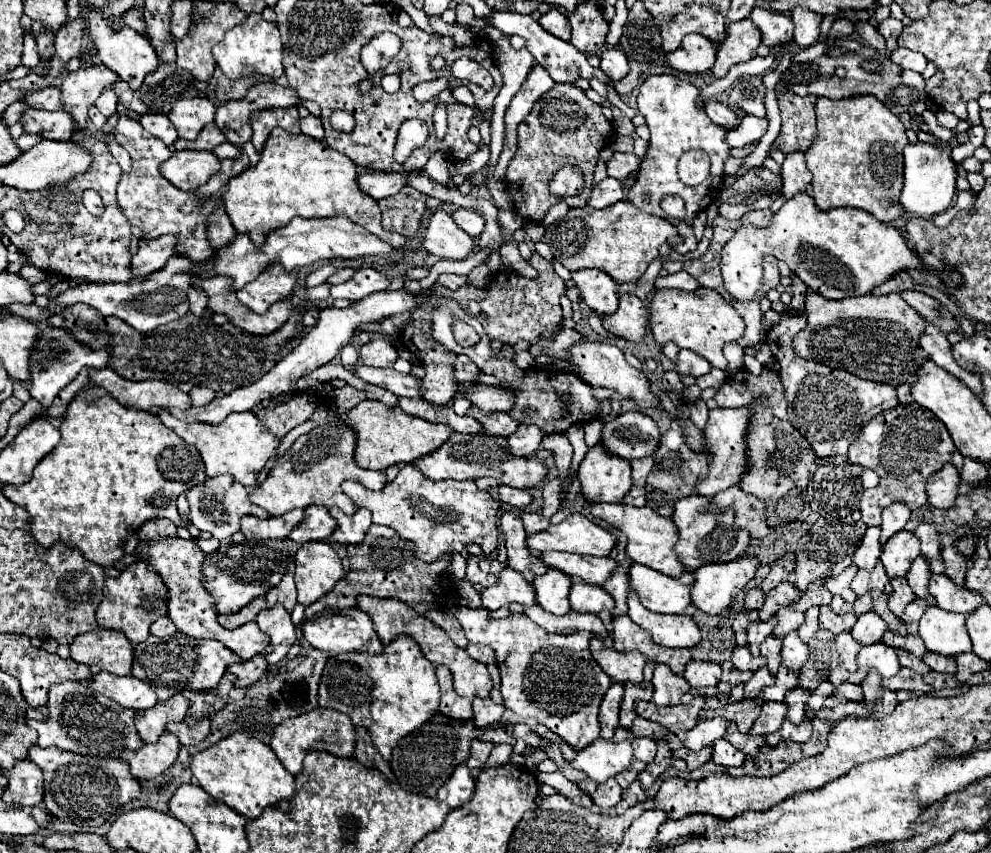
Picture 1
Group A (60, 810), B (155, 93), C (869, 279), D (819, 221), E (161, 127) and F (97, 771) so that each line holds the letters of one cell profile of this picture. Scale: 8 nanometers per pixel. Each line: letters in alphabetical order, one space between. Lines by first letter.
A F
B
C D
E

